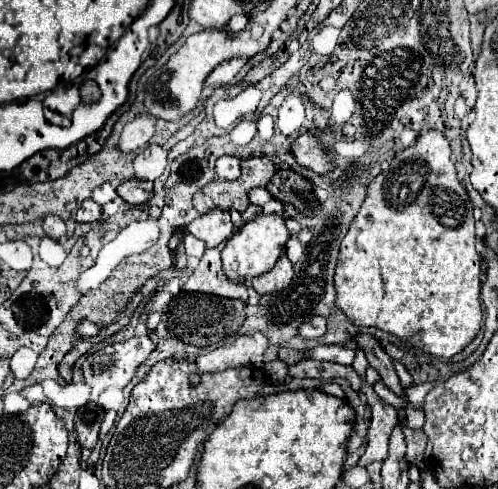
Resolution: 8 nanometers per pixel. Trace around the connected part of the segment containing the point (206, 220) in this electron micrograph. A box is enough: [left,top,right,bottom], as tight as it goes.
[188,208,234,248]

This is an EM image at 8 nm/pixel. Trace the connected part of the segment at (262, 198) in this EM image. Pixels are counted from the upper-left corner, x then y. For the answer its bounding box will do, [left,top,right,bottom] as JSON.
[250,188,270,206]

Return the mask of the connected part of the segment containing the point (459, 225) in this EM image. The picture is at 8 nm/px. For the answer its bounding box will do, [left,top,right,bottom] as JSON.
[334,130,482,360]

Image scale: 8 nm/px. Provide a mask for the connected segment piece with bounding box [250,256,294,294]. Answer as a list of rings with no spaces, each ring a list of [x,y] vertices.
[[[282,256],[270,272],[252,278],[252,280],[250,280],[250,286],[252,286],[258,294],[272,294],[272,292],[276,292],[276,290],[286,288],[286,286],[292,282],[292,276],[294,276],[294,272],[292,272],[292,262],[290,262],[286,256]]]

